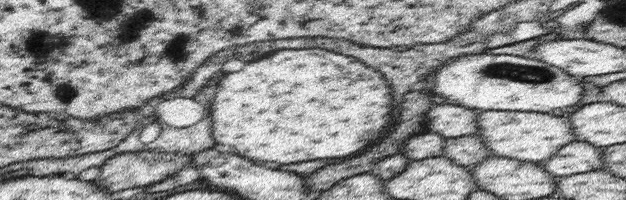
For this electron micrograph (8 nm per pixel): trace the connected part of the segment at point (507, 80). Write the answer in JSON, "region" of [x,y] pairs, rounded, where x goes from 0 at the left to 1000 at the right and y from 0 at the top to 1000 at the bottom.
{"region":[[[743,270],[696,350],[693,440],[688,455],[698,495],[724,510],[727,525],[770,555],[880,560],[899,530],[915,530],[928,500],[931,440],[915,375],[888,330],[856,300],[816,280],[816,270]]]}

